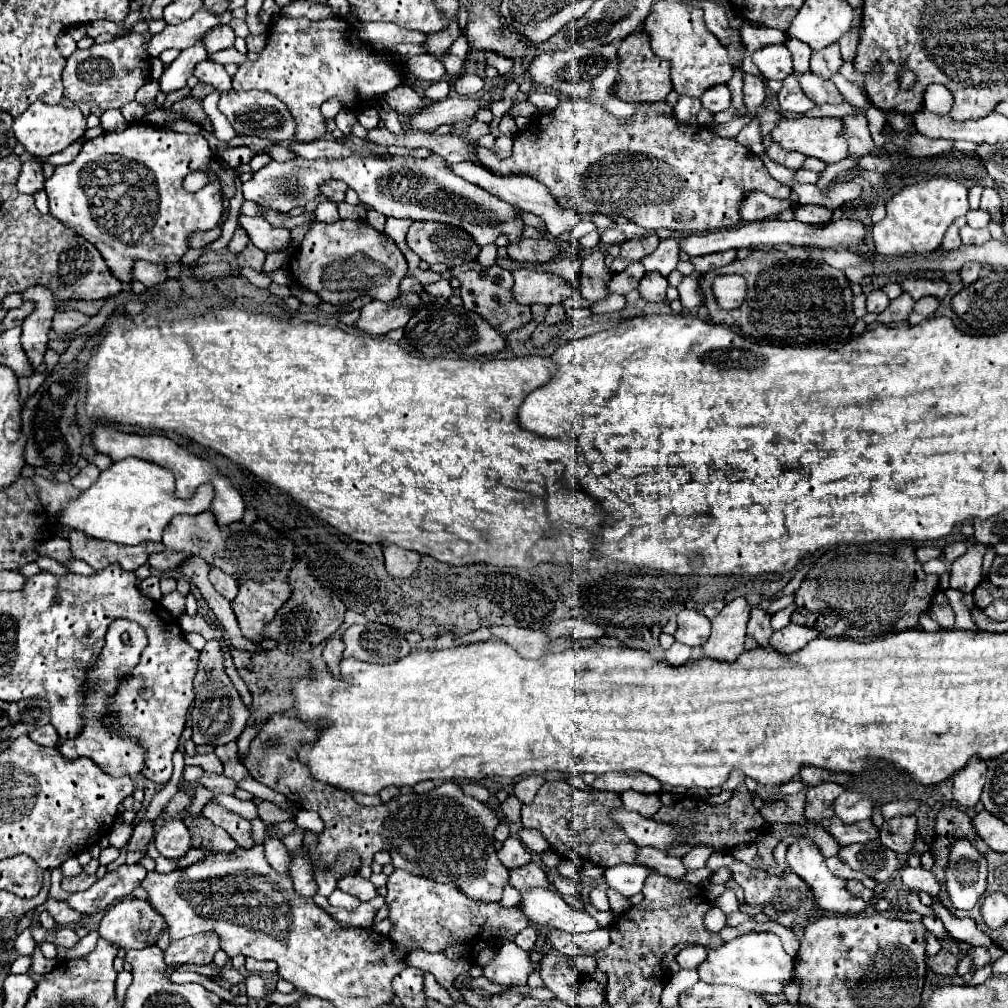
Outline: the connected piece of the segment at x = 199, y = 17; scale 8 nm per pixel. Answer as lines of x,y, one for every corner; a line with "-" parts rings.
201,7
191,19
183,21
181,25
167,25
161,33
153,35
147,43
147,53
151,57
157,57
165,49
187,49
195,45
195,41
201,41
213,27
221,25
221,15
211,13
207,7

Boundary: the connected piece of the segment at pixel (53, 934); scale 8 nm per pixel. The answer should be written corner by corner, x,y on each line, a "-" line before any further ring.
57,927
53,931
47,931
47,941
53,943
55,947
71,949
79,943
79,935
75,933
73,927

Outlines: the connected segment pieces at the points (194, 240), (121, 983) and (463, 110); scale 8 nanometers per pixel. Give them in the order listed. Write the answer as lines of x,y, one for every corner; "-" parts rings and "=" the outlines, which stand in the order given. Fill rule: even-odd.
215,227
211,231
197,231
195,235
191,235
191,247
205,247
211,241
215,241
221,235
221,227
=
121,971
119,975
117,975
117,999
119,999
119,1003
123,1003
123,995
125,995
125,991
127,991
127,987
131,985
131,973
129,971
=
453,97
437,103
429,103
421,113
409,117
409,125
417,131
435,131
439,125
459,125
475,117
481,107
489,101
481,97

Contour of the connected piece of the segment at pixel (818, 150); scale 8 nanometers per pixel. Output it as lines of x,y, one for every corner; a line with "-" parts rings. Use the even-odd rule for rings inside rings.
783,115
775,129
771,131
771,139
781,145
785,151
797,151
807,157
821,159
825,163
835,163
847,157
847,141
843,137
843,125
837,117
791,117

